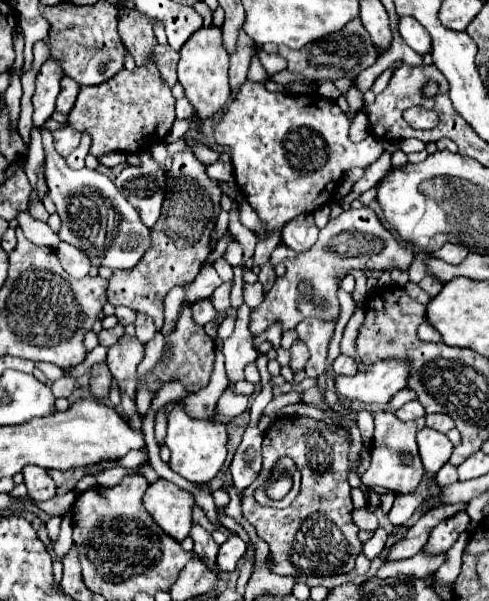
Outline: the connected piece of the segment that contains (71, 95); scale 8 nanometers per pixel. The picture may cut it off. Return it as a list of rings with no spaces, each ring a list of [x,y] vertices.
[[[64,77],[64,79],[60,81],[60,95],[58,95],[58,99],[56,99],[56,109],[58,109],[60,113],[64,113],[64,115],[70,113],[70,109],[72,109],[74,103],[76,103],[78,89],[80,89],[80,85],[78,85],[74,79],[70,79],[70,77]]]

